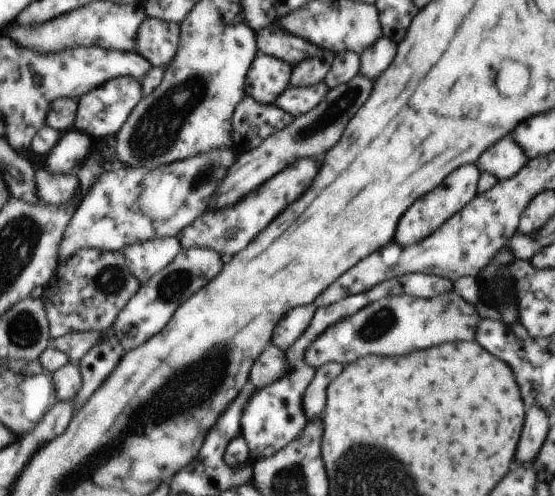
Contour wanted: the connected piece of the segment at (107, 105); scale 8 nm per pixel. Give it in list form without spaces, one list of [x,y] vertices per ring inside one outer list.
[[[118,77],[102,83],[100,87],[85,92],[77,101],[73,128],[87,134],[93,142],[115,136],[144,94],[140,82],[132,77]]]

